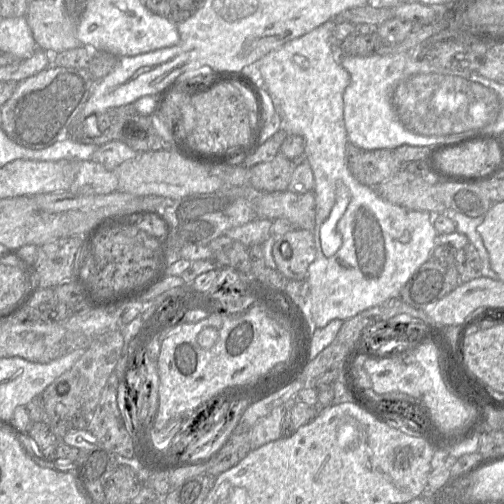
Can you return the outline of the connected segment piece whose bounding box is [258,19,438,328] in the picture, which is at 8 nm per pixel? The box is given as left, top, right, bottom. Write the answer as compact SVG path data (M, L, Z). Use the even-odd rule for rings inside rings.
M336 19L329 20L321 26L315 28L309 33L287 42L282 47L269 52L258 61L258 69L262 77L262 83L270 94L278 112L283 119L283 128L288 130L288 133L296 133L303 137L305 141L304 157L309 162L314 174L314 188L316 202L315 226L313 230L316 257L308 268L306 280L311 291L311 316L316 328L325 327L334 319L348 320L358 313L374 307L384 301L399 297L399 293L406 282L412 277L416 270L428 259L431 251L437 244L438 233L433 225L435 214L424 211L415 211L403 206L389 202L379 196L374 187L369 187L358 182L352 175L346 160L346 147L348 144L348 135L344 122L344 101L343 94L350 83L349 73L341 66L339 62L339 53L337 52L337 44L333 41L333 31L336 27Z

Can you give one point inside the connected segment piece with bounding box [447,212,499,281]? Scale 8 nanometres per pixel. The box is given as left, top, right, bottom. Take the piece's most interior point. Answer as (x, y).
(465, 225)

